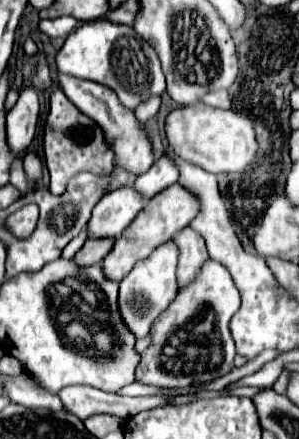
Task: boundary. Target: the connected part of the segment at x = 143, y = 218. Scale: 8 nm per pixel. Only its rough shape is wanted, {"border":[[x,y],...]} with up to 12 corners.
{"border":[[172,184],[138,212],[102,266],[120,282],[186,228],[198,198]]}

